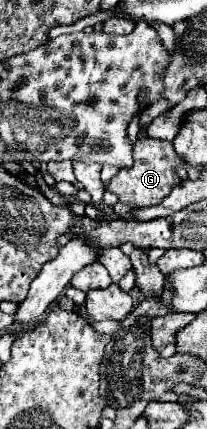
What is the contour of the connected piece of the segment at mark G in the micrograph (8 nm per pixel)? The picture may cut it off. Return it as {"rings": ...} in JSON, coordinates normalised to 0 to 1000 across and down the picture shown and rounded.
{"rings":[[[729,319],[671,324],[652,333],[643,366],[652,366],[652,385],[633,394],[585,394],[517,436],[517,445],[556,450],[575,459],[575,469],[671,478],[671,483],[729,483],[729,478],[758,478],[768,469],[787,469],[787,459],[807,459],[807,450],[826,450],[826,441],[845,431],[865,431],[865,413],[836,399],[836,389],[884,385],[884,375],[865,375],[865,361],[845,361],[836,333],[749,329]]]}

